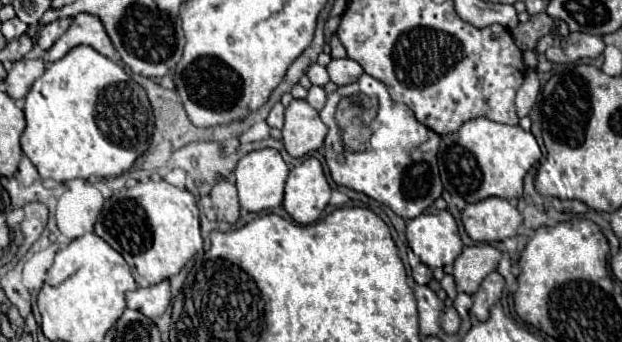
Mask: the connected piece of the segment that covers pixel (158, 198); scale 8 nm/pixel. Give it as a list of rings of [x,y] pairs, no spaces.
[[[148,180],[114,192],[104,202],[94,232],[122,254],[138,286],[152,286],[176,276],[182,266],[202,250],[198,214],[196,198],[188,190],[180,190],[166,180]]]

